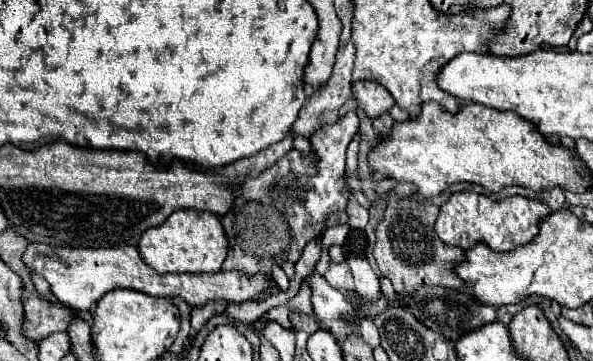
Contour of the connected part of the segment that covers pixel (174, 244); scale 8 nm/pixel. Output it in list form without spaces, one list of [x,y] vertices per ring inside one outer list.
[[[180,208],[174,210],[160,226],[148,228],[138,242],[140,258],[156,268],[158,274],[168,272],[220,272],[228,252],[228,240],[224,236],[220,218],[212,212]]]

